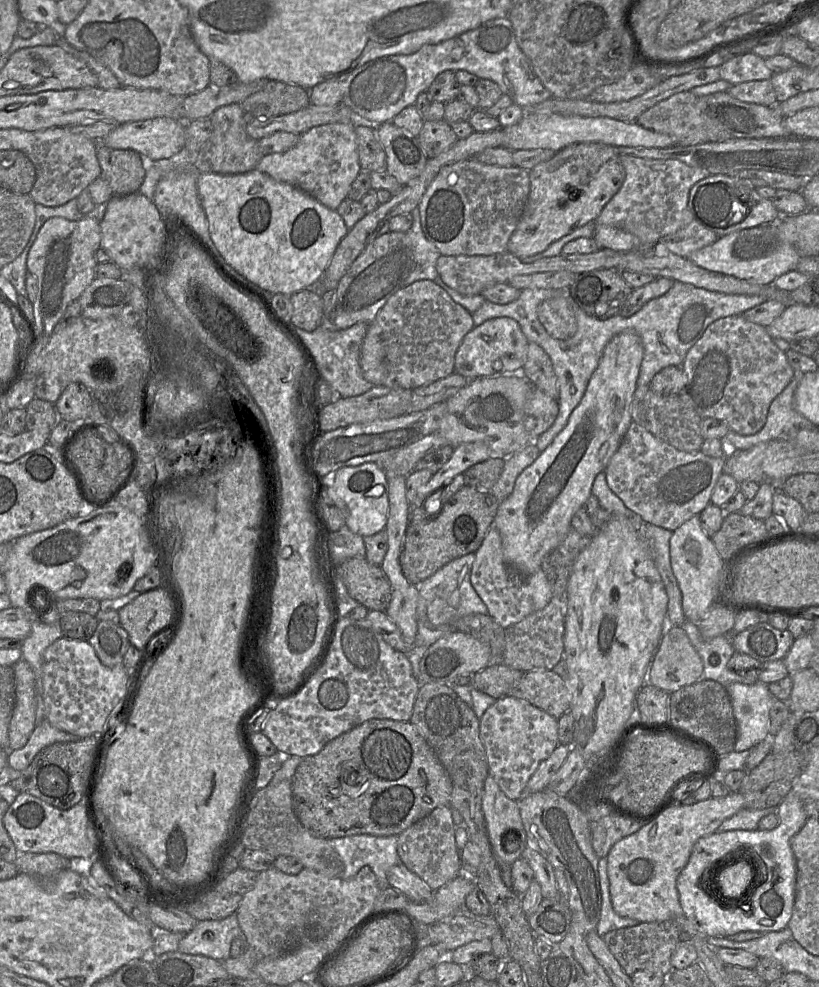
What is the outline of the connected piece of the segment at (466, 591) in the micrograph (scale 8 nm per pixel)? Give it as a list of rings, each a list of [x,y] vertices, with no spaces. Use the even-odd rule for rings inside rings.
[[[475,553],[456,558],[420,584],[414,584],[418,588],[416,610],[418,633],[415,645],[427,650],[437,640],[454,630],[453,622],[458,618],[469,614],[488,614],[487,606],[475,591],[470,580],[475,559]]]

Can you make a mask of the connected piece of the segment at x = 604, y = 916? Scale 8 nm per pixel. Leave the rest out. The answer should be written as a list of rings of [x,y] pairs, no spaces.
[[[607,857],[599,858],[598,874],[601,892],[601,913],[596,932],[600,937],[603,937],[610,931],[636,926],[640,923],[637,920],[622,917],[615,912],[611,901],[607,866]]]

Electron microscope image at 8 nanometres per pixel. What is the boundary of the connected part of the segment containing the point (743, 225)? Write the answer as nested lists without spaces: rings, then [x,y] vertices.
[[[756,191],[750,193],[747,205],[748,214],[743,221],[729,228],[719,230],[719,238],[765,223],[777,222],[781,217],[781,213],[776,209],[772,201],[759,196]]]

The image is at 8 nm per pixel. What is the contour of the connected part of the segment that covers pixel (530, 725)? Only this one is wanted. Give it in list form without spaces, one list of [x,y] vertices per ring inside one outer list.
[[[504,696],[485,711],[479,722],[489,774],[509,799],[518,801],[539,764],[559,744],[557,719],[527,700]]]

